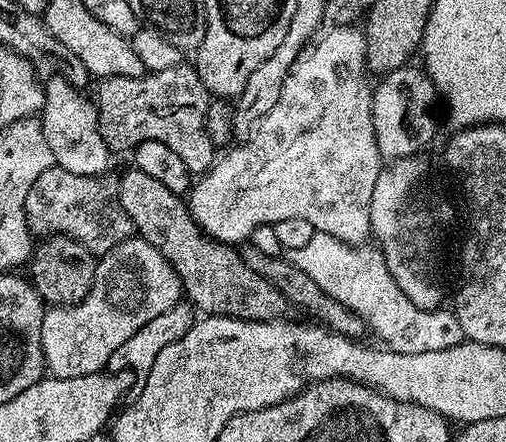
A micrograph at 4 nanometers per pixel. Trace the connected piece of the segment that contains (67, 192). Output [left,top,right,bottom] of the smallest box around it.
[25,167,135,255]

